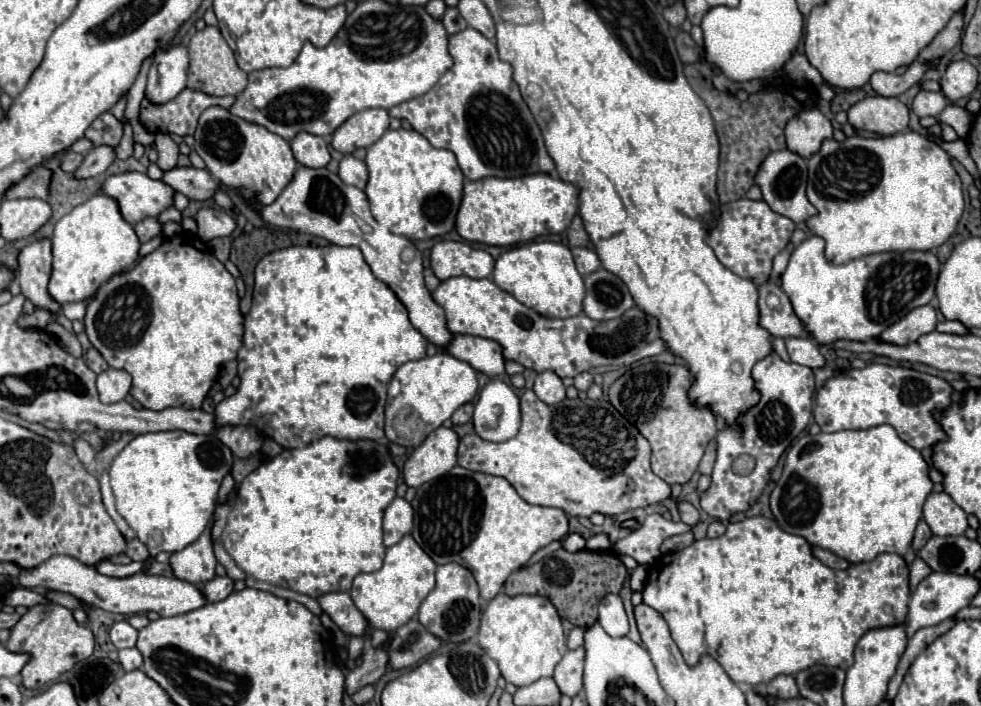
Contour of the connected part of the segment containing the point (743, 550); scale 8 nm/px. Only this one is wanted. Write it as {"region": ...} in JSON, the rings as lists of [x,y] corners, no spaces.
{"region":[[[753,516],[753,518],[745,518],[743,522],[731,522],[727,526],[727,532],[721,538],[695,540],[691,546],[687,546],[679,552],[661,556],[653,566],[649,566],[647,584],[643,588],[643,602],[663,614],[663,618],[667,620],[667,624],[671,628],[671,636],[673,636],[675,644],[679,646],[679,650],[681,650],[681,654],[689,666],[695,666],[699,662],[699,656],[709,654],[723,666],[723,670],[727,672],[727,676],[733,682],[745,682],[745,684],[757,686],[757,684],[771,682],[779,674],[793,676],[793,674],[797,674],[797,672],[801,672],[813,664],[837,666],[837,668],[847,670],[853,664],[855,644],[867,630],[883,628],[883,626],[905,626],[907,624],[907,610],[909,610],[907,608],[907,604],[909,604],[909,568],[907,568],[907,562],[903,560],[903,556],[899,556],[899,554],[879,554],[871,562],[851,564],[847,570],[833,570],[833,568],[823,566],[811,554],[811,546],[807,544],[807,540],[803,540],[801,536],[793,536],[793,534],[783,532],[775,524],[773,518]]]}

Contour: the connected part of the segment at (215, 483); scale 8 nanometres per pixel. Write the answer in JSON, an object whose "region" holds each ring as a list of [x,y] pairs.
{"region":[[[183,430],[139,434],[115,456],[109,468],[117,512],[135,530],[137,538],[147,546],[151,556],[157,556],[159,552],[179,552],[195,542],[213,520],[219,486],[225,474],[231,472],[231,466],[231,450],[213,434],[189,434]]]}

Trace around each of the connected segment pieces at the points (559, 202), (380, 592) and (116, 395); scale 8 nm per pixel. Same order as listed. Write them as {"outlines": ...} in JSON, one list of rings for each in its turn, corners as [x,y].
{"outlines":[[[[527,174],[519,178],[483,178],[477,182],[467,180],[463,190],[463,204],[459,208],[457,216],[457,232],[467,242],[479,242],[489,246],[513,246],[521,242],[535,240],[537,236],[549,236],[549,234],[561,234],[565,228],[569,228],[573,216],[579,208],[579,188],[571,182],[563,182],[559,178],[553,178],[551,174]]],[[[407,534],[401,538],[401,542],[387,548],[381,570],[371,574],[363,572],[355,576],[351,598],[371,628],[395,632],[399,626],[403,626],[415,616],[419,604],[435,586],[435,568],[437,564],[423,552],[423,548],[413,540],[413,536]]],[[[109,368],[97,376],[97,390],[105,404],[113,404],[123,400],[129,394],[131,376],[125,370]]]]}

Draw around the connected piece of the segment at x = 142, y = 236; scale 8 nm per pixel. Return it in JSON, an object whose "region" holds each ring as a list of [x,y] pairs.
{"region":[[[145,218],[139,224],[135,224],[135,232],[141,242],[147,242],[147,240],[159,236],[161,230],[163,230],[163,224],[157,218]]]}

